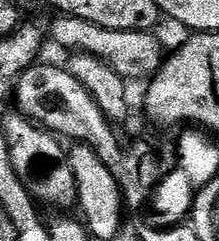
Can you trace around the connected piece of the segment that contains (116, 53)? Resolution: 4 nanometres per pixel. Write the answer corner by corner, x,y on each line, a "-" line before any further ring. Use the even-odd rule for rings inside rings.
57,16
53,22
53,38
65,52
99,56
99,60
103,60
117,75
126,80
132,78
149,80
161,69
163,53
161,54
161,42
155,35
156,33
143,30
112,30
91,24
82,18
68,16

